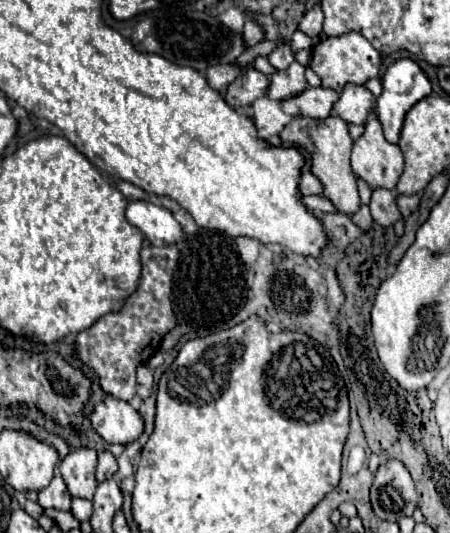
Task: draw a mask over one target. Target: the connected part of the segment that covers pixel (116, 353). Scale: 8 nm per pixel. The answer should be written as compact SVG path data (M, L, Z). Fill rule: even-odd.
M175 244L157 248L145 246L141 250L141 278L137 290L125 300L119 312L101 316L91 328L77 334L75 354L83 366L89 366L97 376L105 394L119 400L131 400L135 396L135 368L145 364L161 346L163 336L175 328L175 314L171 306L173 273L179 258Z

